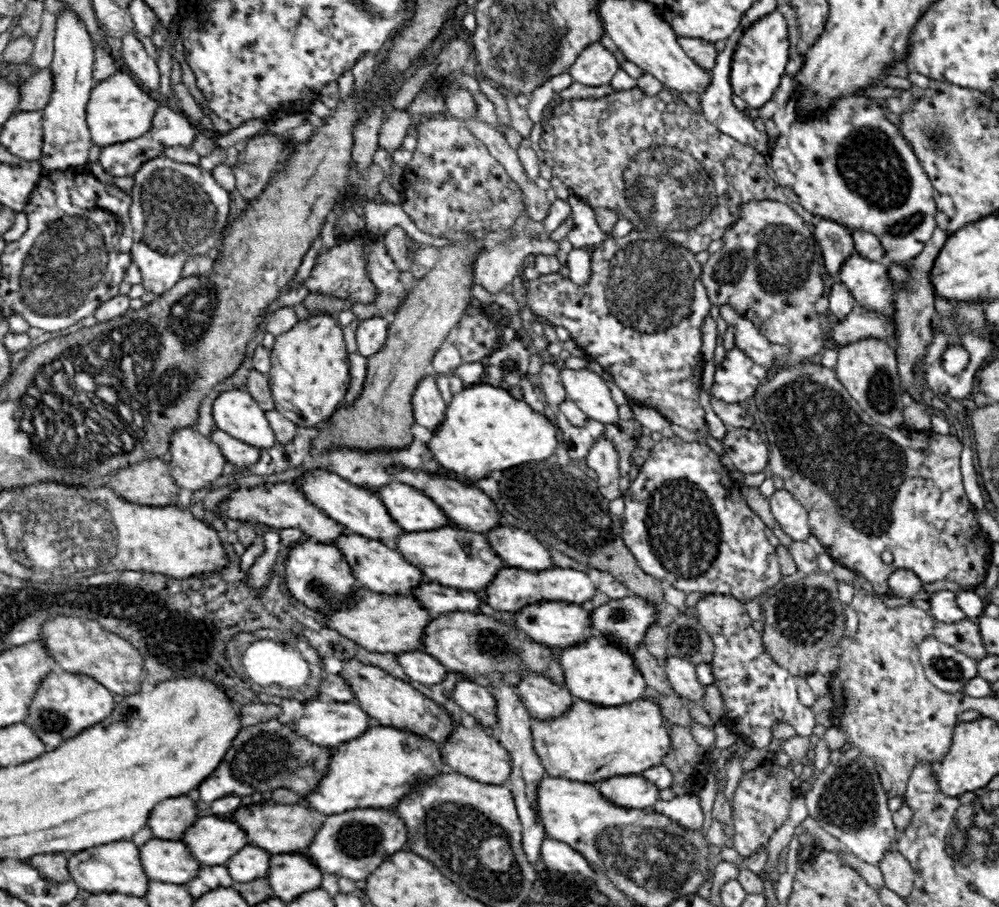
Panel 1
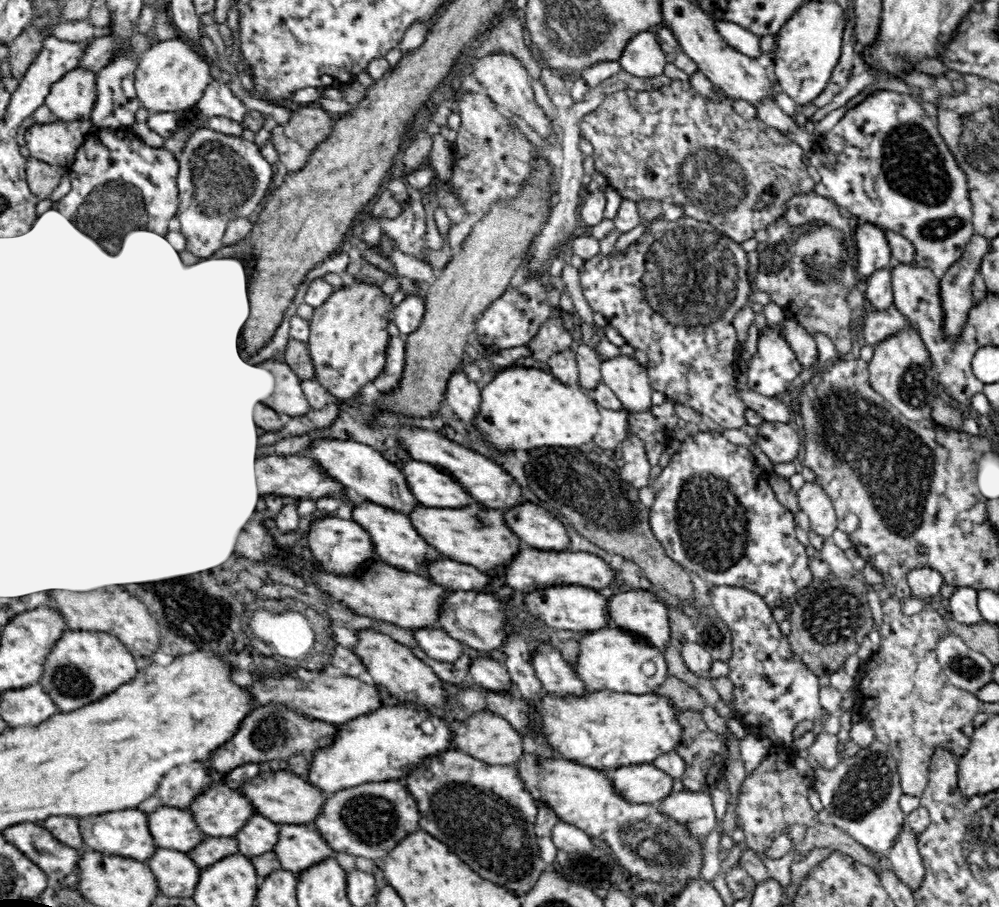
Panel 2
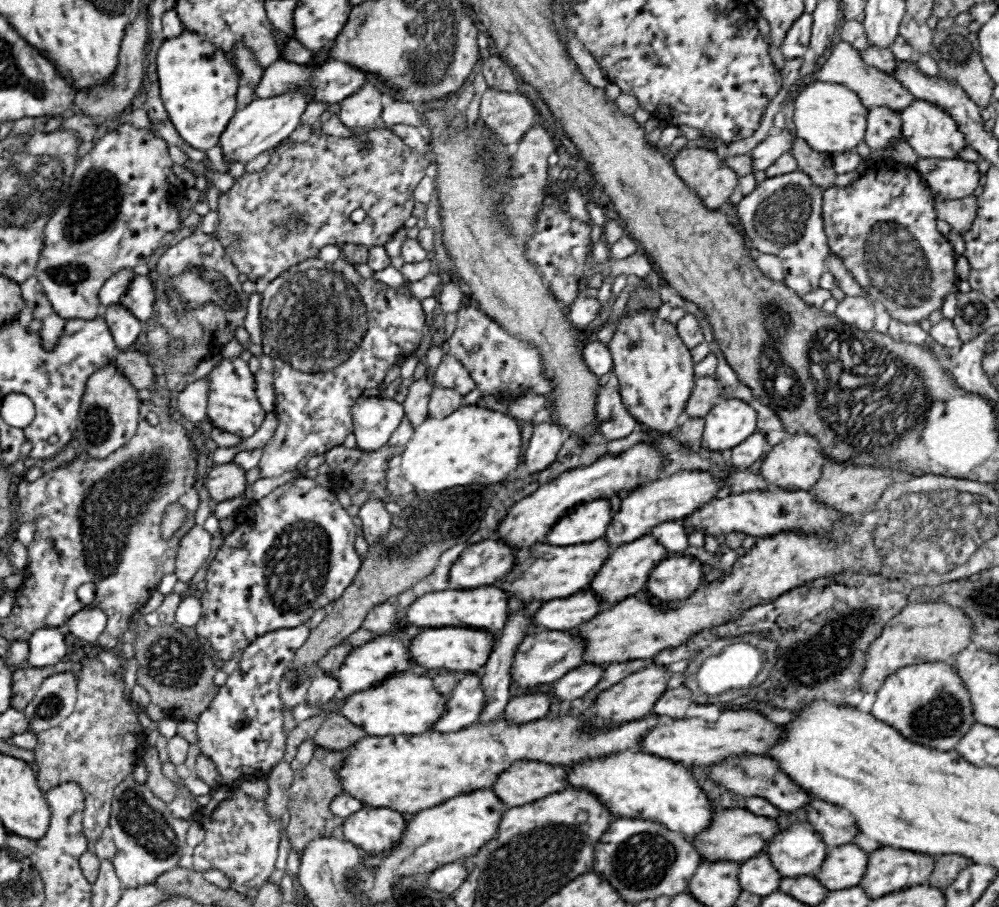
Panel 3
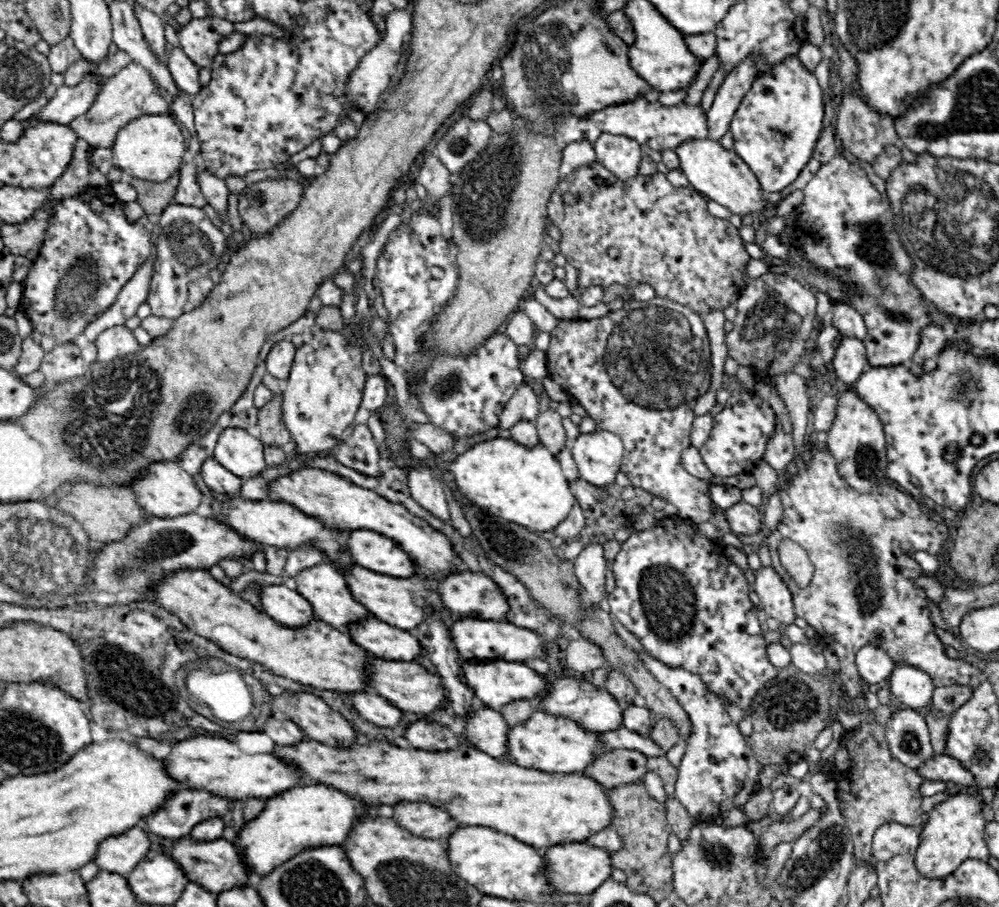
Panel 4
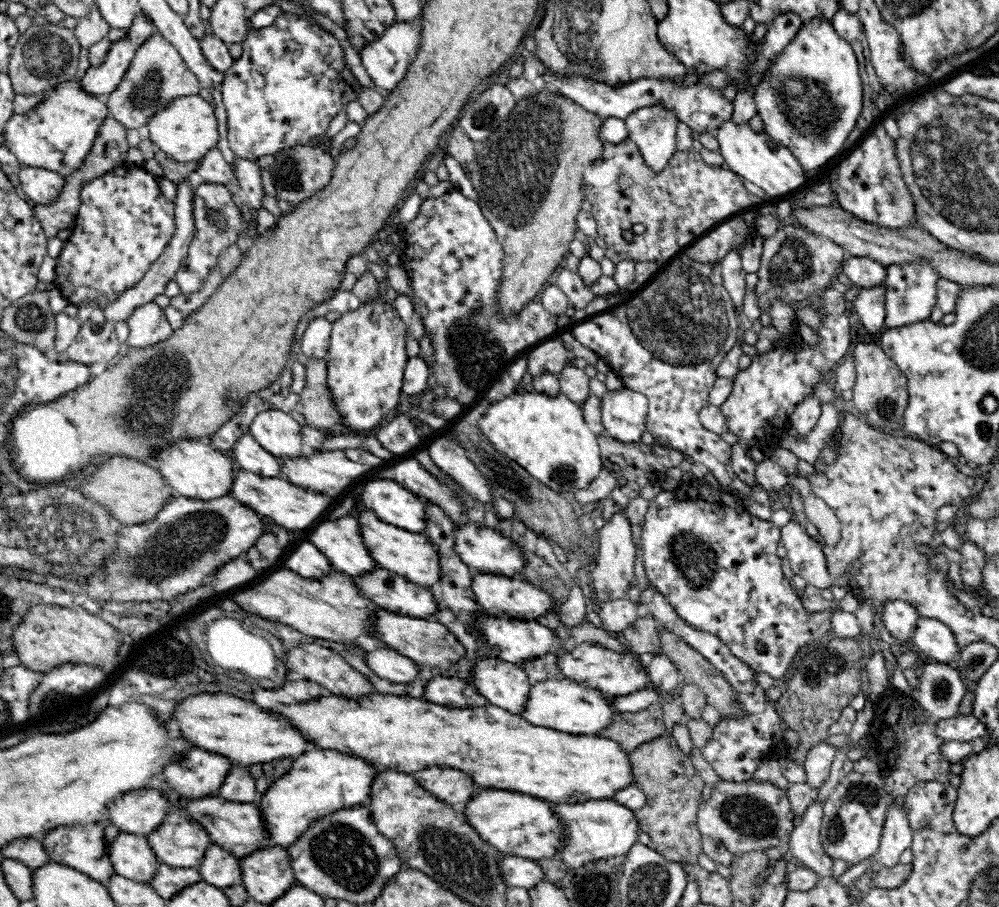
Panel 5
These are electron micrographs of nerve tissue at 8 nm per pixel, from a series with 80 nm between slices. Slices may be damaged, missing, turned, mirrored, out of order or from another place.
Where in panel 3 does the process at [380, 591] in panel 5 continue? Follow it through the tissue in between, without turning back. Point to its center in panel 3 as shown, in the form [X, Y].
[567, 614]

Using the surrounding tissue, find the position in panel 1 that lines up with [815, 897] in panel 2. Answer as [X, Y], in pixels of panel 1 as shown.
[801, 900]

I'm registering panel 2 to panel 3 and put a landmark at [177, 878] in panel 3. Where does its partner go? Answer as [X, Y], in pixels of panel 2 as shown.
[831, 834]

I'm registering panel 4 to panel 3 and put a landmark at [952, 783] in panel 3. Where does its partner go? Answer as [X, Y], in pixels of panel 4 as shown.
[11, 810]

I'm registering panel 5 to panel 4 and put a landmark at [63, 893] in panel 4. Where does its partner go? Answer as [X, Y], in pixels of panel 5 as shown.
[92, 855]

